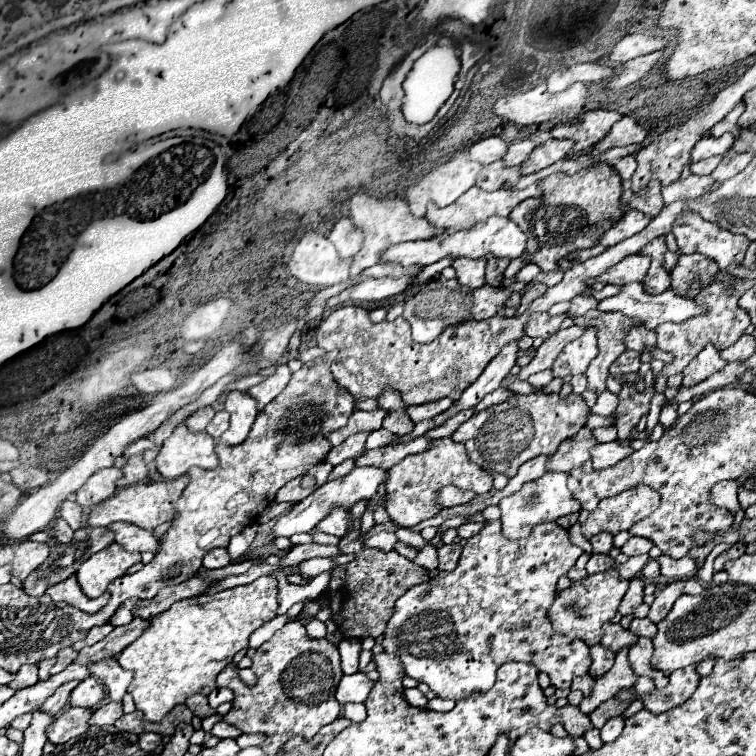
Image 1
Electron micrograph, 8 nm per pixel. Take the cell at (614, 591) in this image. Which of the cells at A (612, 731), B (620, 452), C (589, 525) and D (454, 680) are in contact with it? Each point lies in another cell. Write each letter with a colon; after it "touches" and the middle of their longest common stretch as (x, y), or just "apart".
A: apart
B: apart
C: apart
D: touches (562, 633)

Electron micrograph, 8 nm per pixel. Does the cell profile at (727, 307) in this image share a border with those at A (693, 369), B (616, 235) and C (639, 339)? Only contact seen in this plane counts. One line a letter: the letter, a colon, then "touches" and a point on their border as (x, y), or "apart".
A: touches (700, 351)
B: apart
C: touches (656, 338)

